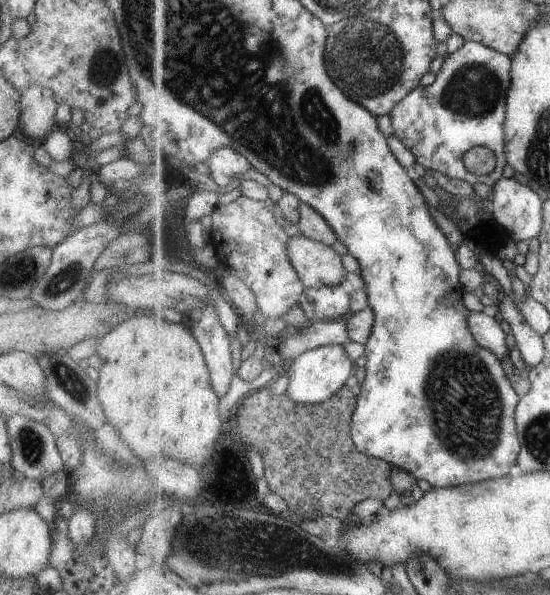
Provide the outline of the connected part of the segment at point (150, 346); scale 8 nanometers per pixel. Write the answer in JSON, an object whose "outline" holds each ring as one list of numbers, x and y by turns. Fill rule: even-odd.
{"outline":[[139,314,121,322,95,346,103,361,98,370,100,377,97,386,103,414,143,464,161,456,163,460,171,456,169,460,177,458,195,466,205,466,211,454,215,454,223,428,222,396,215,390,206,354,194,331,172,314]]}

